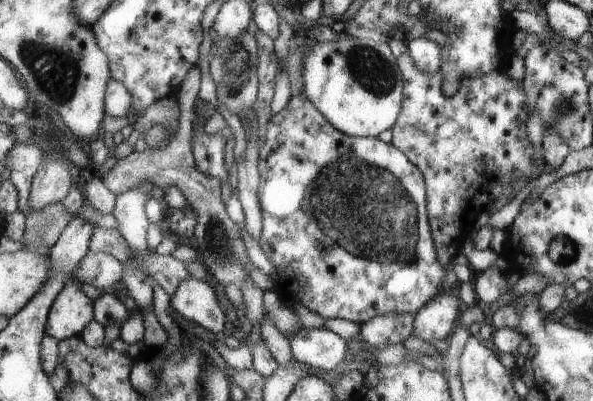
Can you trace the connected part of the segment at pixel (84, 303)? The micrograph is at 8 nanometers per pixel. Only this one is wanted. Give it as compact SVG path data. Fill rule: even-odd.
M65 281L49 307L44 334L58 342L77 337L93 318L91 306L93 302L77 288L77 284Z

